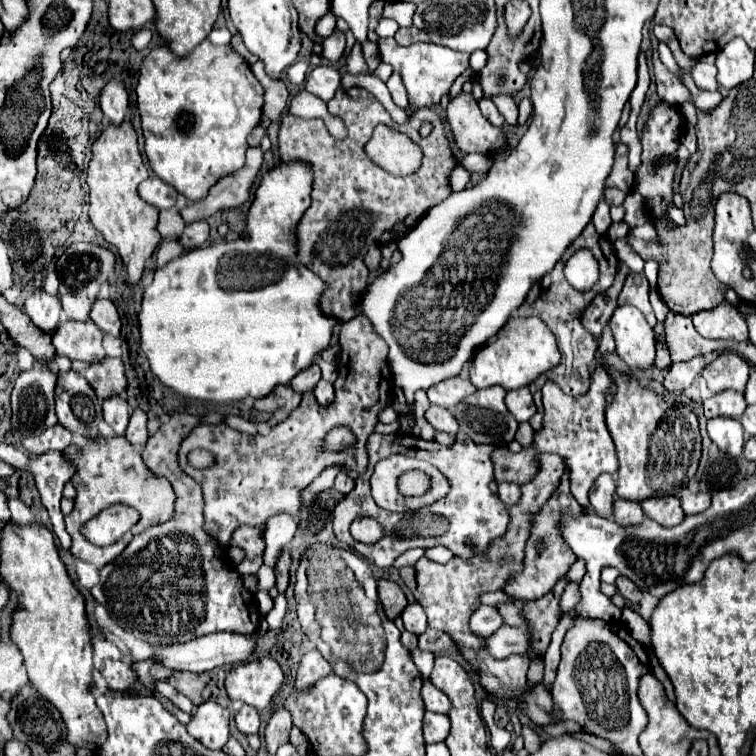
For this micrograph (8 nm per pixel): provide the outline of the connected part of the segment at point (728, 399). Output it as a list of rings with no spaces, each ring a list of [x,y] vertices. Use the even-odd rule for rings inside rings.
[[[726,390],[720,392],[708,400],[704,400],[704,416],[706,418],[716,418],[716,416],[726,416],[726,418],[740,418],[742,412],[746,410],[746,400],[744,394]]]

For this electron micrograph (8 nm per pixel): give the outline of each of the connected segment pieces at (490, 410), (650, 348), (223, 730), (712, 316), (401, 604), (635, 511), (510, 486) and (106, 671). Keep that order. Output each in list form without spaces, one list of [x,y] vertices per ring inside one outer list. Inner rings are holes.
[[[494,386],[494,388],[478,390],[476,394],[468,396],[464,402],[460,402],[454,412],[454,416],[460,424],[460,432],[470,436],[478,444],[508,444],[508,442],[512,442],[514,434],[518,430],[518,422],[508,412],[508,408],[504,404],[504,396],[506,396],[506,390],[502,390],[502,386]]]
[[[618,306],[610,318],[616,340],[616,354],[634,370],[646,370],[654,364],[654,330],[644,314],[634,306]]]
[[[216,702],[200,704],[192,720],[188,722],[188,732],[210,750],[222,748],[230,738],[228,718],[224,716],[224,708]]]
[[[722,302],[714,310],[702,310],[692,316],[696,330],[704,338],[732,338],[732,340],[748,340],[748,328],[740,312],[730,306],[728,302]]]
[[[392,580],[378,582],[378,596],[380,596],[382,608],[390,620],[398,618],[402,614],[402,610],[408,606],[408,600],[406,600],[402,588]]]
[[[616,498],[614,502],[614,520],[622,526],[632,526],[644,520],[644,512],[640,508],[640,502],[630,502],[630,500],[622,500]]]
[[[500,482],[498,484],[498,496],[506,506],[512,506],[520,498],[520,486],[514,482]]]
[[[104,660],[100,672],[108,682],[110,690],[120,690],[120,692],[136,684],[136,678],[138,678],[134,670],[130,670],[130,664],[124,660]]]

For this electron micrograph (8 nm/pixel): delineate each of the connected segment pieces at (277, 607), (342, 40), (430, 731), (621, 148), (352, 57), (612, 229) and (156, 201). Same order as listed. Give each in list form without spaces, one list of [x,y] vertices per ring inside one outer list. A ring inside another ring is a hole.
[[[280,594],[276,600],[274,600],[274,608],[266,614],[266,622],[270,628],[278,628],[282,624],[282,618],[286,614],[286,598],[284,594]]]
[[[334,30],[334,34],[330,34],[328,38],[324,38],[322,42],[322,56],[330,62],[336,62],[338,58],[342,58],[344,54],[344,48],[346,48],[346,36],[340,32],[340,30]]]
[[[426,712],[424,714],[424,740],[426,744],[444,742],[450,734],[450,718],[446,714]]]
[[[624,144],[616,146],[616,162],[612,168],[612,174],[606,180],[606,186],[632,192],[634,188],[634,174],[628,168],[628,148]]]
[[[358,42],[355,43],[356,47],[353,47],[350,53],[346,57],[346,68],[347,72],[356,75],[356,74],[366,74],[368,72],[368,66],[362,55],[361,44]]]
[[[624,222],[612,223],[607,230],[607,235],[610,241],[615,241],[619,238],[626,237],[630,231],[630,227]]]
[[[150,176],[148,180],[144,180],[142,184],[140,184],[140,188],[138,188],[138,192],[140,192],[140,196],[148,202],[148,204],[152,204],[152,206],[156,206],[156,208],[172,208],[174,204],[176,204],[176,196],[178,196],[178,192],[170,186],[170,184],[166,184],[166,182],[162,182],[160,178],[156,178],[156,176]]]

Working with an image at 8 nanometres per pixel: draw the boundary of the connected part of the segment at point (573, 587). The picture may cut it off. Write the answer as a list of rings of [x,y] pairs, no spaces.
[[[568,584],[564,594],[562,594],[562,600],[560,600],[560,606],[562,606],[562,612],[570,612],[576,602],[580,600],[580,590],[578,590],[578,584]]]

